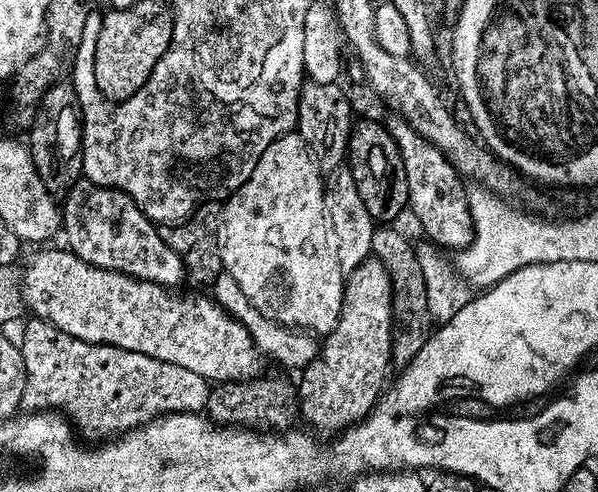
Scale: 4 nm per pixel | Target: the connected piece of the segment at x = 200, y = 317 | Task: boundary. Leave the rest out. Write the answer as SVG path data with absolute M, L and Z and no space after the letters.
M65 246L35 253L25 272L23 268L21 276L21 299L25 301L26 309L36 319L44 320L63 334L71 334L83 342L110 344L123 350L147 354L151 358L195 370L195 374L210 382L258 379L262 375L263 353L249 331L208 295L180 296L179 293L164 284L134 280L132 276L125 276L121 272L91 266Z

